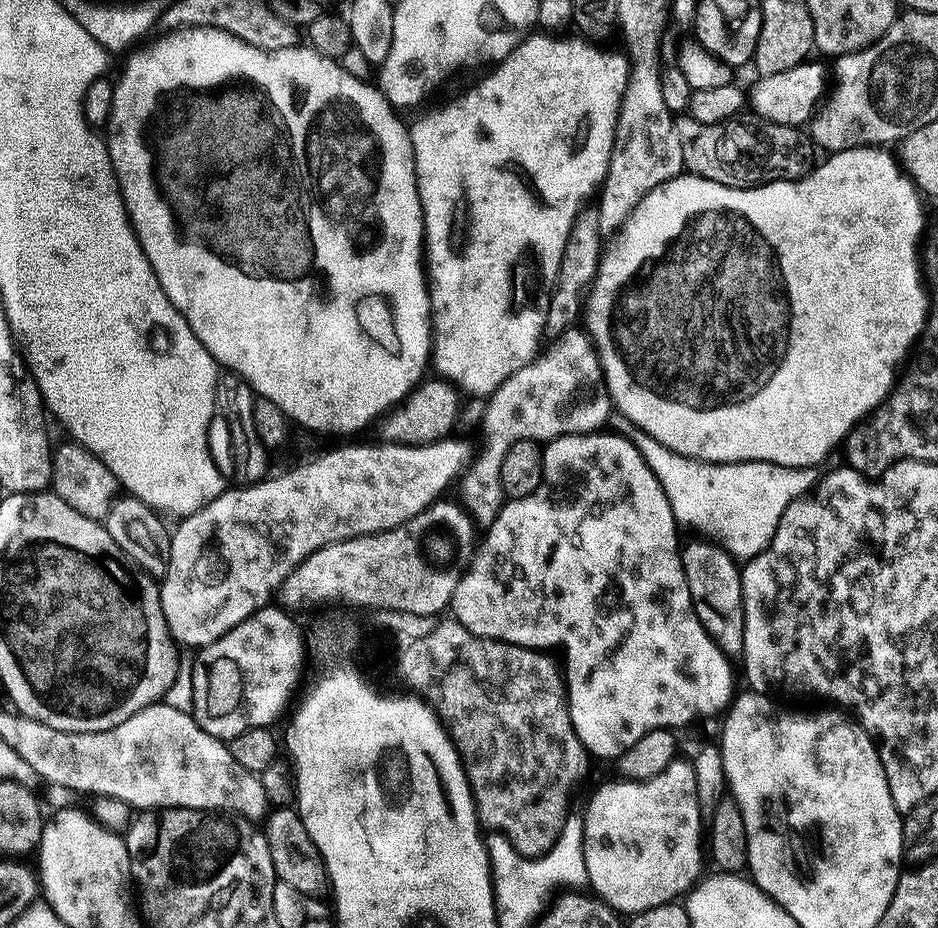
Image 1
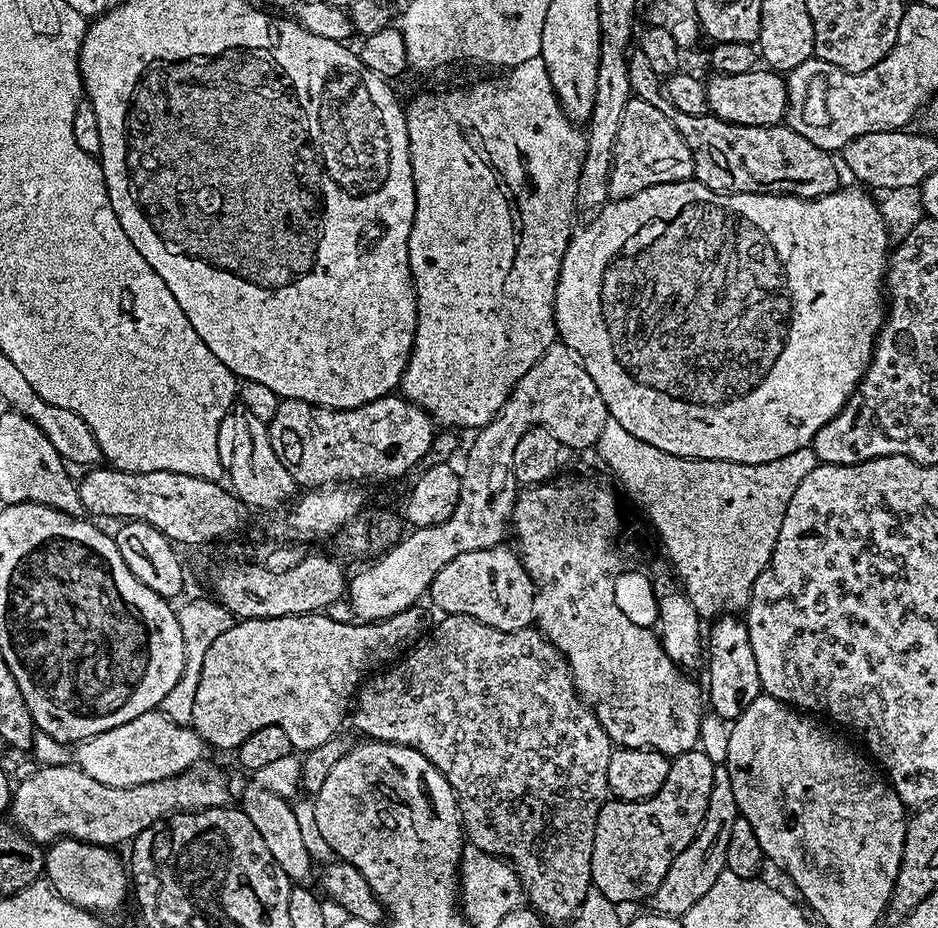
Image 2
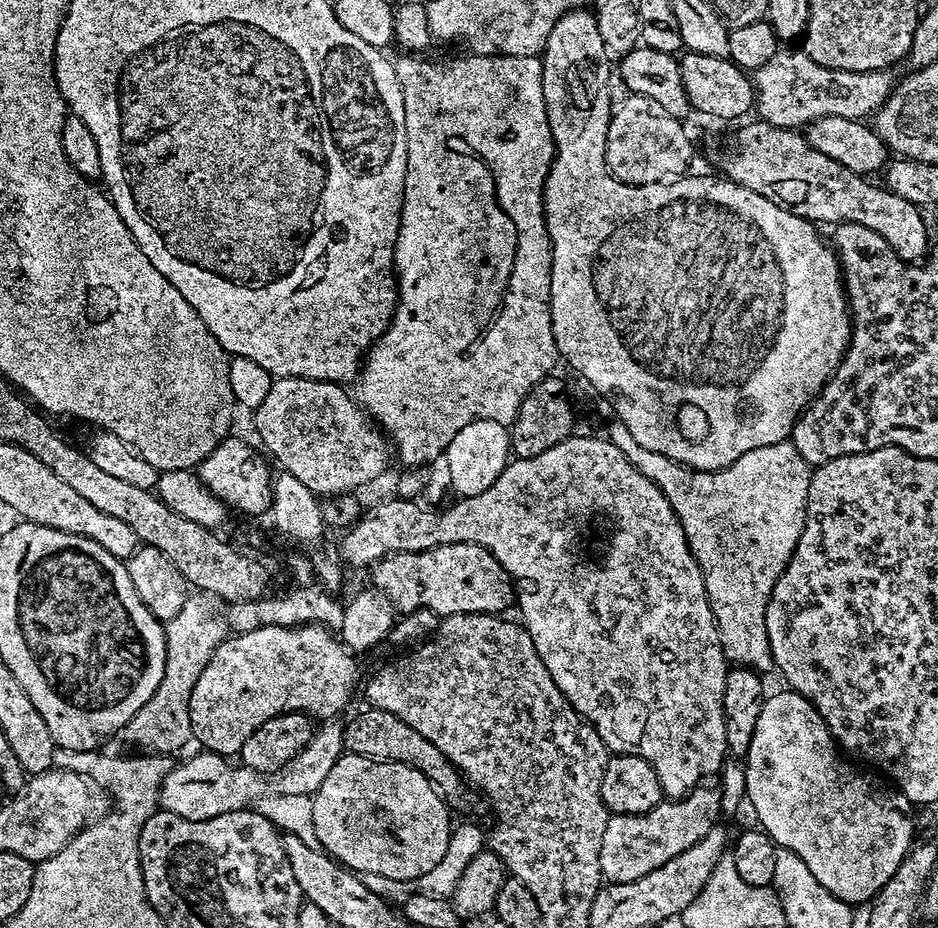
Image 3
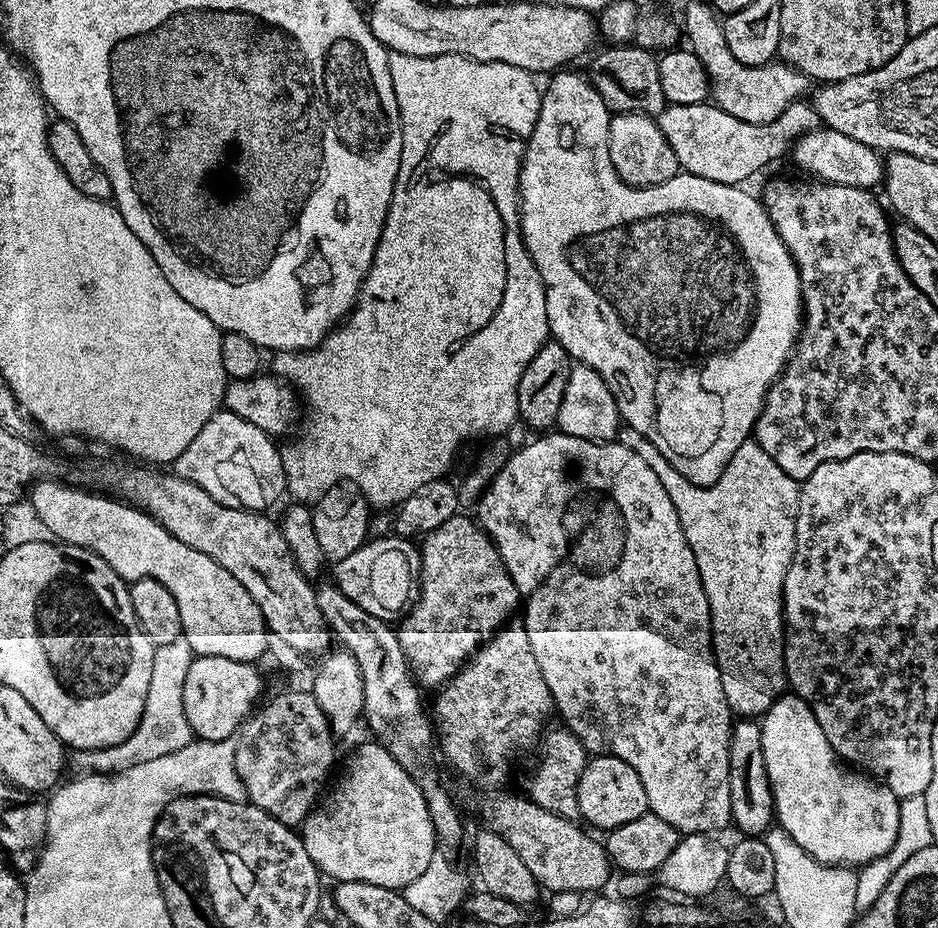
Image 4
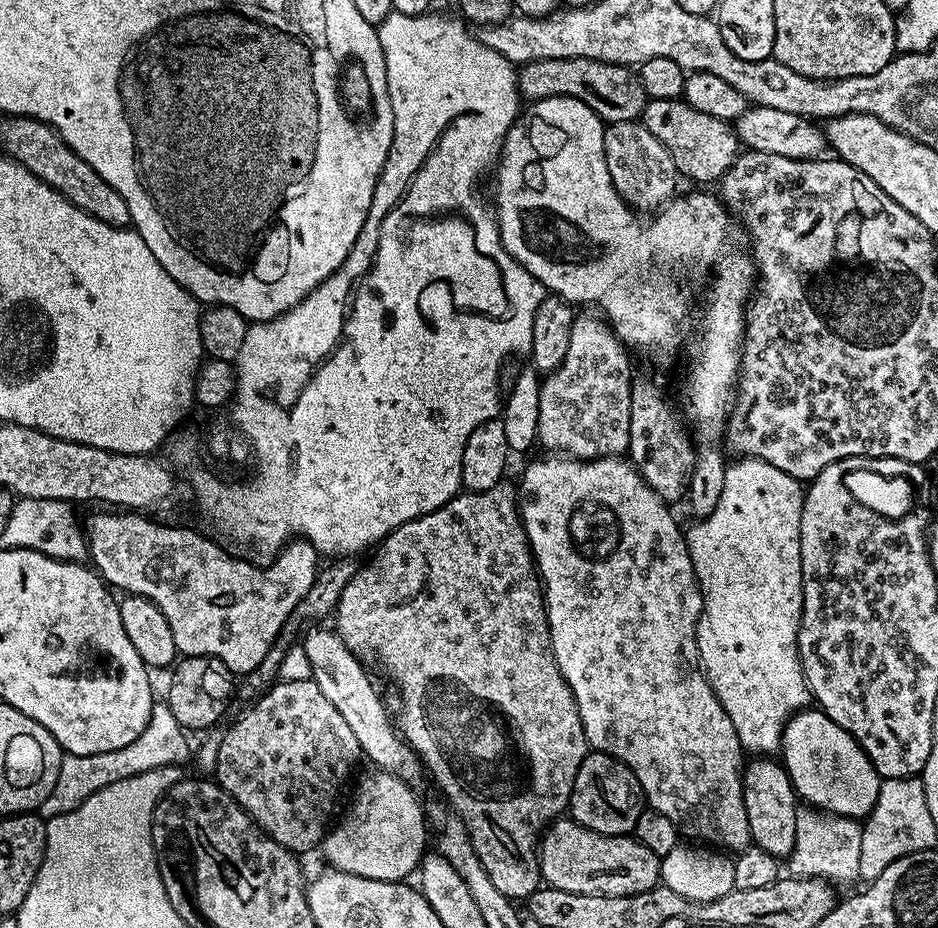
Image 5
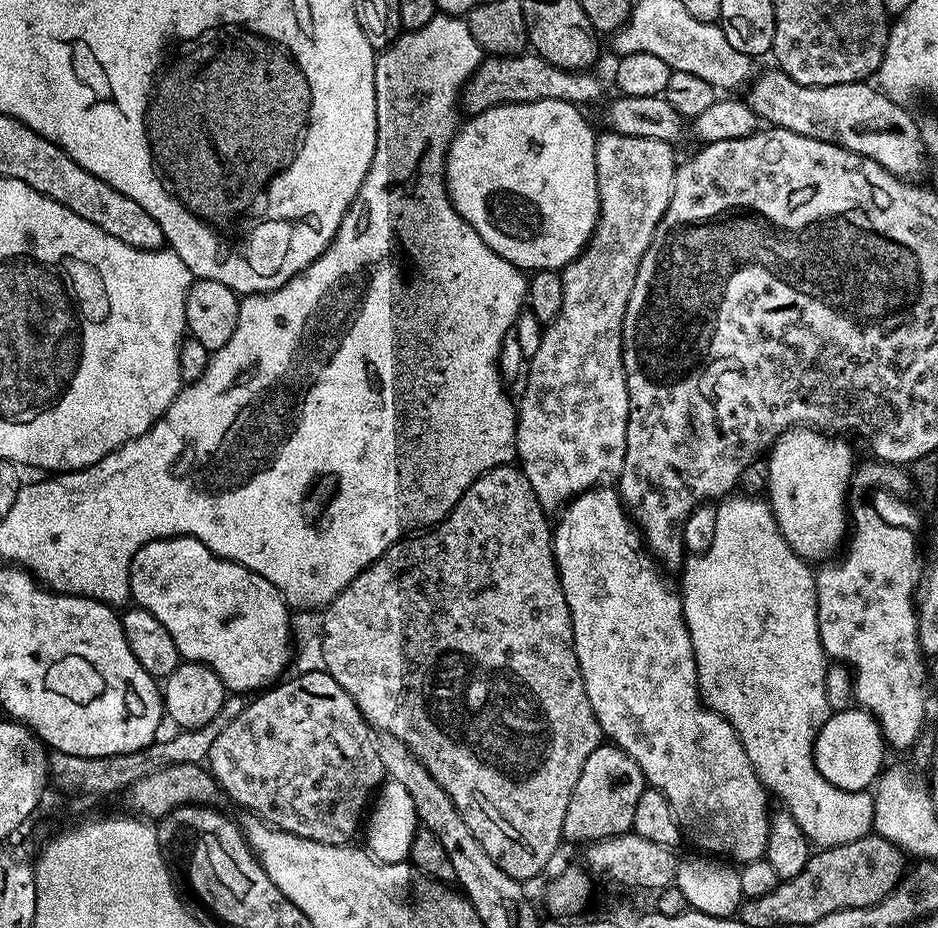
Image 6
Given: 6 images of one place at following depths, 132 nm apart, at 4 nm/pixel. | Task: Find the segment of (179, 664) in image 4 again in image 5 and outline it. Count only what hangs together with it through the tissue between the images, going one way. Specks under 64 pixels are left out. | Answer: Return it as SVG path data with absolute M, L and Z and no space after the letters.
M155 703L151 712L151 720L147 723L143 733L121 750L103 751L102 754L90 755L65 753L59 764L54 789L50 790L46 801L40 804L39 815L46 820L61 816L77 809L86 798L92 797L98 790L113 785L114 782L149 772L152 769L182 764L190 750L186 736L186 730L178 722L167 703Z

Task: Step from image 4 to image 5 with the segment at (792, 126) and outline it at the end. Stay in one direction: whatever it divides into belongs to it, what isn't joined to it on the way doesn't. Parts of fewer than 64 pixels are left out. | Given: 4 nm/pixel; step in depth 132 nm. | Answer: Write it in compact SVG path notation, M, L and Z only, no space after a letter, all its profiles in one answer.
M682 98L679 100L649 100L644 106L642 123L662 146L674 158L674 166L681 177L689 176L697 180L697 185L708 186L708 183L719 181L730 170L742 151L736 129L729 121L710 118L702 110L694 110Z

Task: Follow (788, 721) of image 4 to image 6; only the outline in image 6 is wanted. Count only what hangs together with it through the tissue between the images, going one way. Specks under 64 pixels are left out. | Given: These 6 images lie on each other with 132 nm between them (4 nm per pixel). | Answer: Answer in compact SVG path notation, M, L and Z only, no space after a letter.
M859 706L851 707L845 712L833 711L829 715L827 723L817 736L814 754L817 768L827 781L842 789L863 791L871 789L877 783L885 767L886 741L880 731L880 724L871 712Z

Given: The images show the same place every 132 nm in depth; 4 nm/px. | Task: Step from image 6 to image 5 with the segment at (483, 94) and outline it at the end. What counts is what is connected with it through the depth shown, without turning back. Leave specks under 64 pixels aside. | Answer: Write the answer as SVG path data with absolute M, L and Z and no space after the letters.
M546 58L538 62L523 64L517 73L517 84L520 95L525 101L535 102L559 96L578 98L578 102L586 102L586 106L590 106L590 110L594 110L594 114L598 114L601 120L608 124L617 124L627 120L639 121L643 117L644 106L649 101L648 95L642 90L639 75L629 65L598 62L594 58Z

